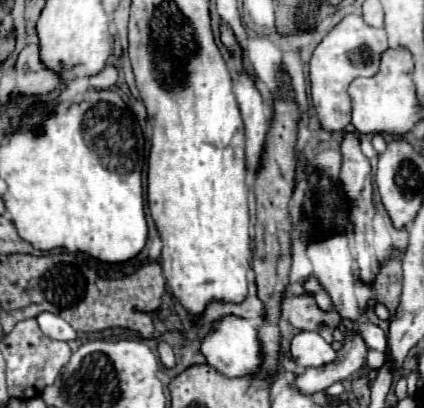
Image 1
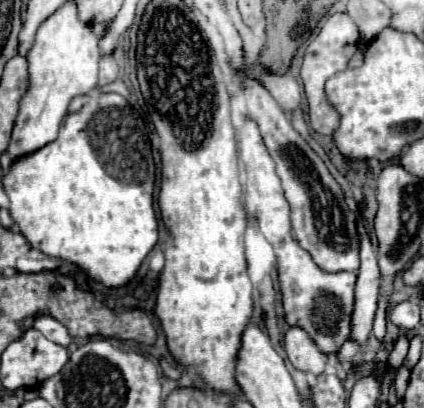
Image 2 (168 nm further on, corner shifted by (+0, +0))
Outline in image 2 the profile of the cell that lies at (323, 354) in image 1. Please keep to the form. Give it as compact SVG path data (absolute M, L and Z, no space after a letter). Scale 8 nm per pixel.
M289 328L285 334L285 352L289 362L303 372L313 372L313 374L321 374L327 362L327 356L321 354L321 350L317 350L317 346L313 346L313 342L309 342L309 336L305 334L305 330L301 328Z

